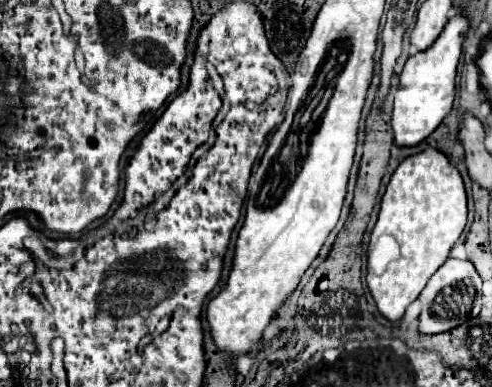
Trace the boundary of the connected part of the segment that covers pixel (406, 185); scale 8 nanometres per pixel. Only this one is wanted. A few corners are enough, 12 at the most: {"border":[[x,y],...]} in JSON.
{"border":[[441,150],[399,164],[367,250],[385,318],[465,230],[463,178]]}

